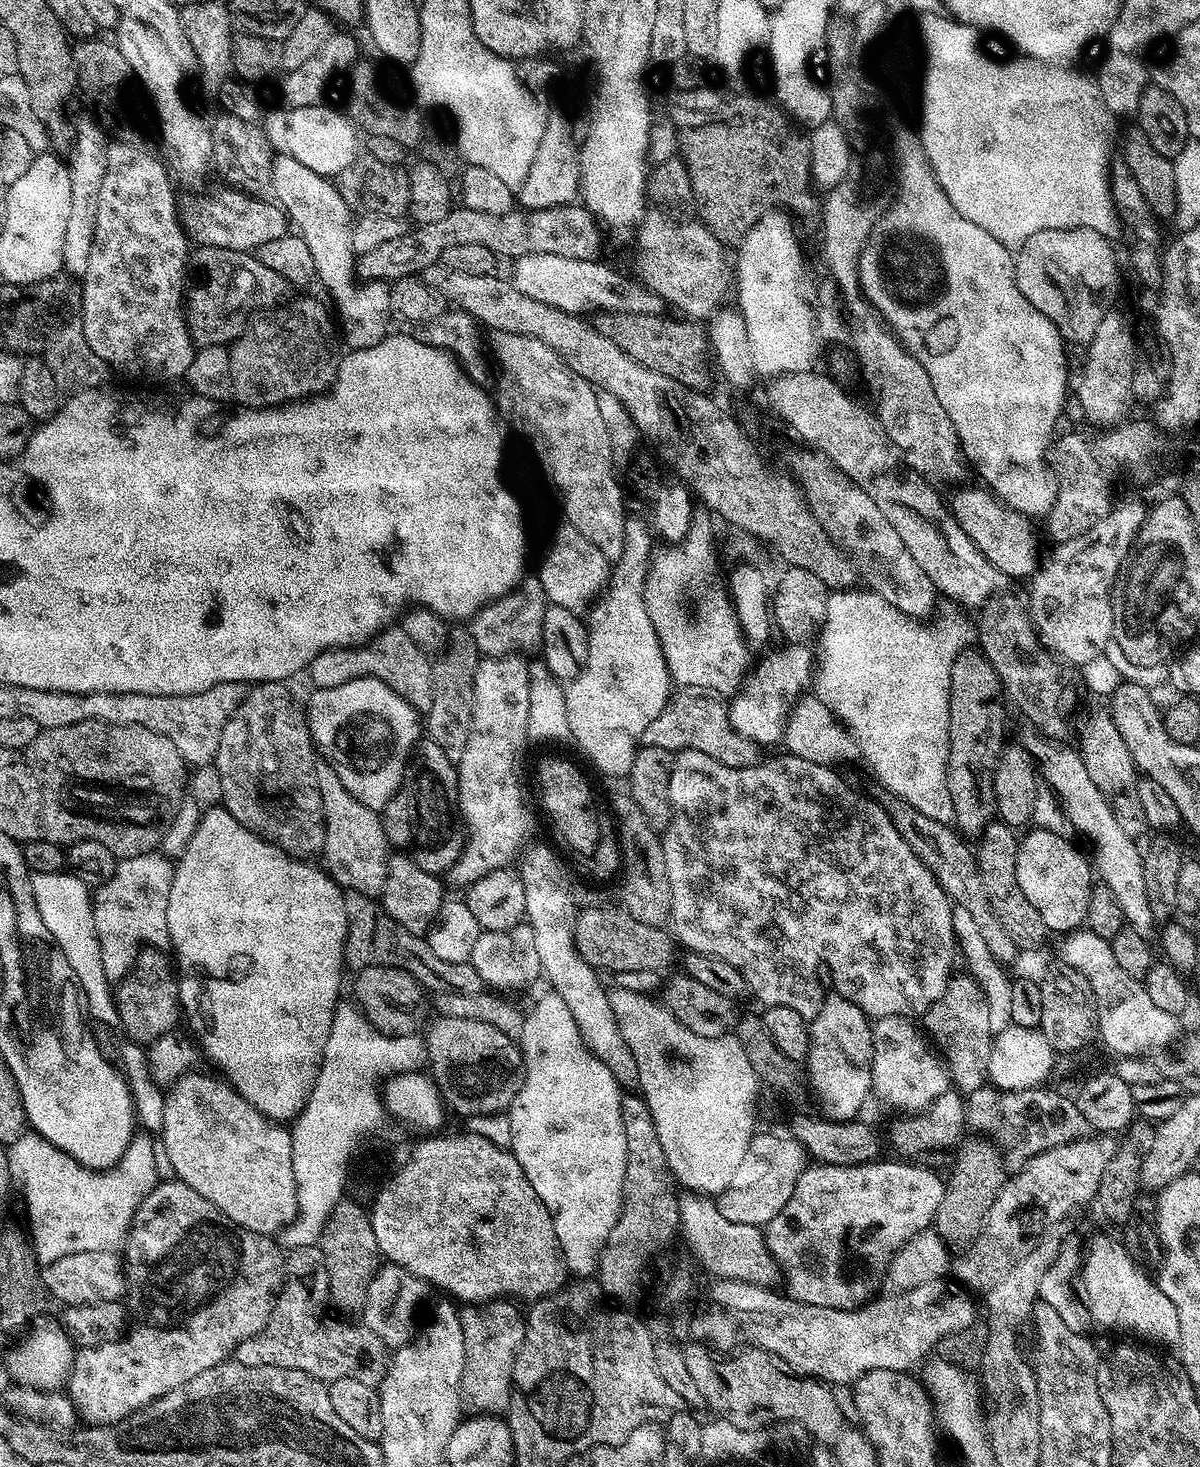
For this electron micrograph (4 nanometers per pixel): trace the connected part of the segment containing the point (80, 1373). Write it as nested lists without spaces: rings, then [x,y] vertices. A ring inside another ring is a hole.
[[[159,1328],[125,1334],[109,1344],[80,1348],[72,1357],[72,1372],[66,1385],[77,1417],[88,1426],[116,1424],[229,1359],[226,1350],[198,1350],[194,1346],[186,1348],[186,1344],[182,1334]]]

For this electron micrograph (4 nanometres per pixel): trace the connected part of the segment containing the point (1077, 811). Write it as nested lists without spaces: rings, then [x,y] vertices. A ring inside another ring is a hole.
[[[1043,735],[1040,736],[1033,738],[1030,751],[1038,761],[1038,772],[1043,783],[1056,797],[1061,810],[1064,811],[1067,823],[1071,827],[1073,824],[1086,839],[1092,840],[1093,846],[1096,847],[1095,871],[1099,879],[1106,886],[1110,886],[1110,890],[1114,890],[1114,898],[1118,898],[1118,906],[1122,906],[1125,925],[1147,937],[1154,927],[1154,921],[1148,910],[1144,885],[1144,857],[1141,849],[1136,849],[1137,841],[1128,836],[1122,830],[1122,826],[1118,826],[1118,818],[1114,818],[1106,798],[1100,793],[1098,786],[1090,782],[1090,774],[1086,774],[1086,766],[1082,762],[1079,751],[1073,747],[1064,748],[1068,746],[1053,742]]]

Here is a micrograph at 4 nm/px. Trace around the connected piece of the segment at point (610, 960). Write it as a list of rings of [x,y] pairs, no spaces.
[[[623,907],[616,908],[584,908],[576,913],[576,948],[585,962],[594,969],[617,974],[626,971],[654,971],[659,973],[663,964],[672,960],[672,944],[674,940],[663,927],[655,928],[646,922],[638,922]]]

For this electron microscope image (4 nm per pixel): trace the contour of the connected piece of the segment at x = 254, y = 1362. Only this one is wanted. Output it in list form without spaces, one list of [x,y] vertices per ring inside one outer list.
[[[312,1244],[291,1249],[286,1256],[284,1284],[276,1297],[276,1305],[264,1327],[237,1346],[235,1363],[255,1368],[282,1366],[302,1370],[315,1380],[331,1382],[338,1378],[354,1378],[357,1382],[378,1386],[388,1371],[389,1349],[367,1327],[355,1328],[342,1321],[330,1311],[326,1258],[320,1247]]]

